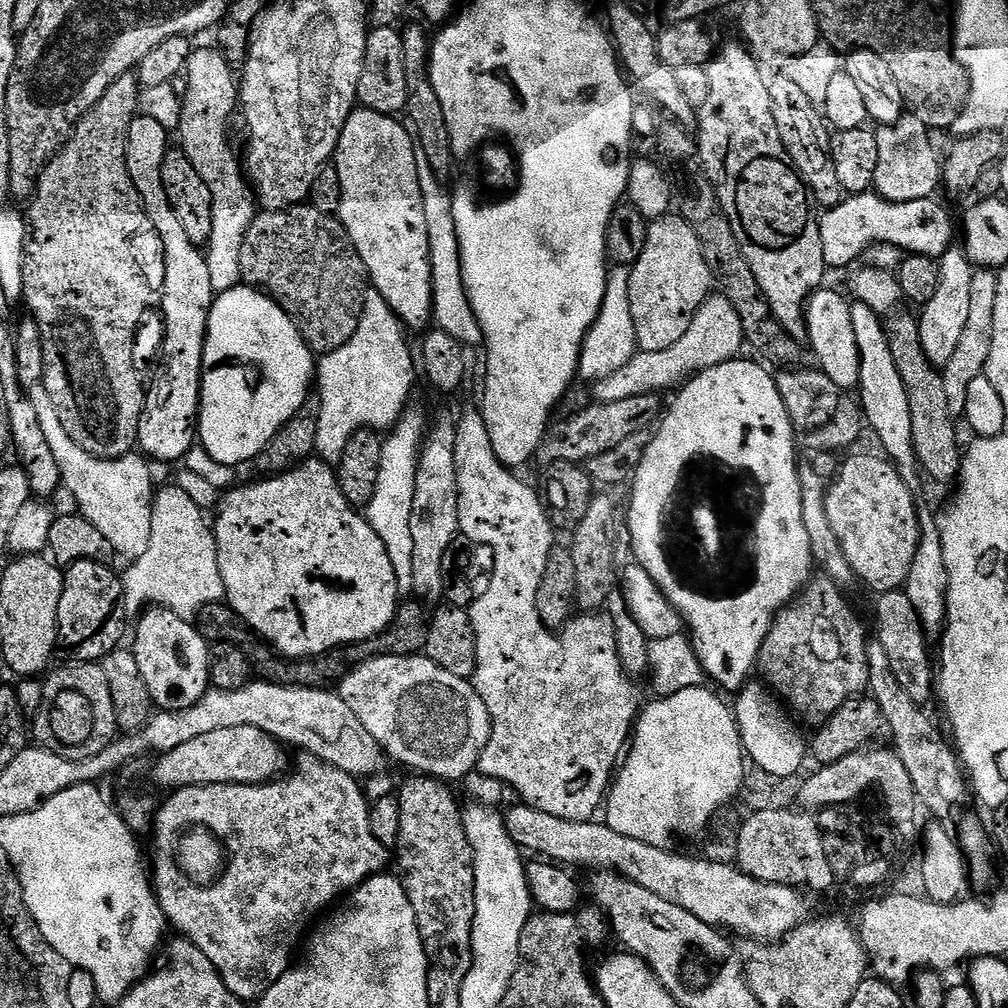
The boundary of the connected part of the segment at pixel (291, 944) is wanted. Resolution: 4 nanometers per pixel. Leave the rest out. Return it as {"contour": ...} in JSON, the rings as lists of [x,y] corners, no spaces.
{"contour":[[[304,754],[301,757],[296,764],[296,773],[293,776],[285,775],[283,778],[277,778],[266,784],[205,784],[202,788],[175,789],[169,795],[172,797],[165,804],[161,803],[157,807],[154,817],[154,836],[164,836],[168,830],[176,830],[184,822],[200,822],[200,818],[210,822],[214,828],[218,828],[220,869],[216,877],[207,882],[201,882],[199,879],[189,876],[186,870],[181,870],[178,860],[174,856],[150,856],[151,863],[154,865],[150,879],[155,887],[160,909],[164,911],[165,921],[171,927],[173,924],[180,931],[177,933],[183,939],[194,942],[194,946],[198,946],[198,950],[202,950],[202,954],[206,954],[206,958],[210,958],[210,962],[215,966],[222,982],[226,982],[226,990],[230,990],[230,994],[234,994],[239,1000],[245,1002],[259,1001],[260,997],[264,995],[264,991],[274,982],[278,982],[278,978],[282,978],[282,974],[288,971],[293,963],[292,951],[295,950],[296,943],[299,942],[304,927],[311,922],[312,916],[318,915],[323,908],[331,909],[333,907],[331,904],[340,895],[343,897],[345,894],[351,893],[353,888],[363,884],[371,876],[381,875],[387,869],[384,867],[388,864],[388,856],[390,860],[389,849],[384,848],[382,842],[378,842],[378,838],[374,838],[374,834],[370,830],[370,818],[368,817],[370,803],[364,796],[361,781],[350,775],[349,772],[338,770],[333,764],[327,764],[325,760],[318,759],[317,756]]]}

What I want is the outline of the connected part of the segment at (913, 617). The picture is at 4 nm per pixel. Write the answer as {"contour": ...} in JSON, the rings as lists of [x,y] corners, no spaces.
{"contour":[[[907,591],[882,592],[876,599],[876,636],[875,639],[886,650],[890,658],[890,670],[898,678],[898,686],[906,690],[915,704],[927,705],[928,699],[934,696],[934,662],[928,658],[928,642],[916,614],[916,605]]]}

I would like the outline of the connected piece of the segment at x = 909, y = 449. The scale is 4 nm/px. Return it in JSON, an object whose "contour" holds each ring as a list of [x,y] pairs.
{"contour":[[[859,302],[852,304],[852,325],[854,338],[858,338],[860,351],[859,387],[872,388],[872,413],[867,413],[866,420],[872,423],[880,444],[884,447],[883,455],[891,460],[900,470],[900,476],[906,486],[919,489],[922,472],[916,462],[916,451],[912,445],[912,427],[910,426],[910,402],[906,394],[906,386],[902,386],[902,378],[898,374],[898,366],[894,366],[894,358],[890,354],[888,334],[881,317],[876,315],[870,306]]]}

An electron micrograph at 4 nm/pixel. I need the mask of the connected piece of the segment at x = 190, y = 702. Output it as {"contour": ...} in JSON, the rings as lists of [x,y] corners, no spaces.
{"contour":[[[149,607],[140,618],[136,624],[136,645],[131,645],[130,651],[138,662],[142,682],[146,682],[153,705],[162,712],[181,712],[194,706],[210,691],[209,641],[195,623],[183,620],[169,608]]]}

